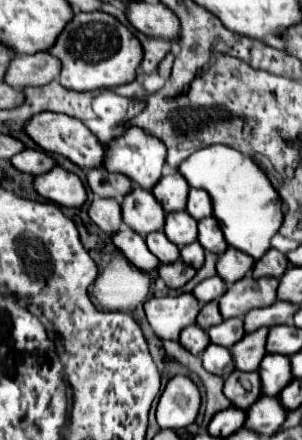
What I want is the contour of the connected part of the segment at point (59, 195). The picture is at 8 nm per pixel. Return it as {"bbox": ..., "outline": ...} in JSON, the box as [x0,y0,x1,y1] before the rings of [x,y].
{"bbox":[33,165,87,207],"outline":[[[59,165],[43,175],[33,177],[33,187],[41,197],[65,207],[79,207],[87,199],[81,179]]]}

